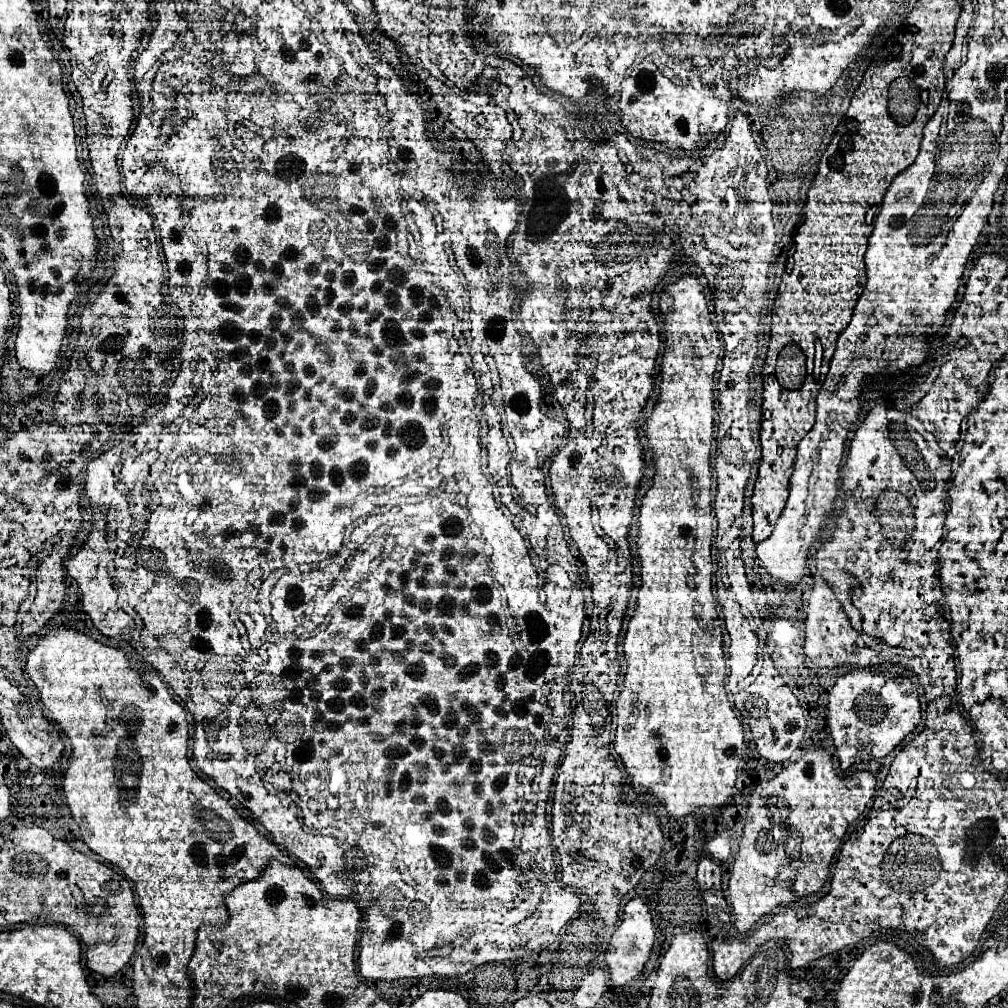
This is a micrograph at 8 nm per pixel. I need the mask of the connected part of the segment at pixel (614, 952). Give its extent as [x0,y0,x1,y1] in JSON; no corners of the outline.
[605,897,655,985]

